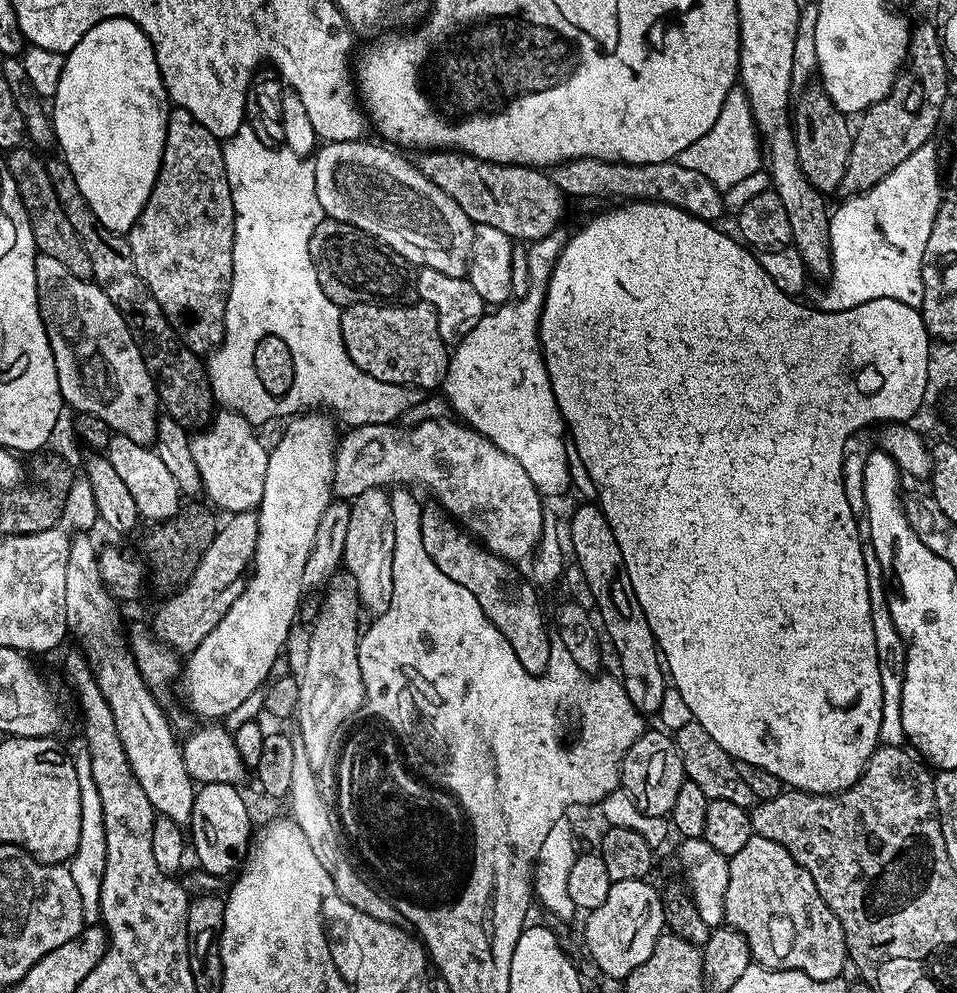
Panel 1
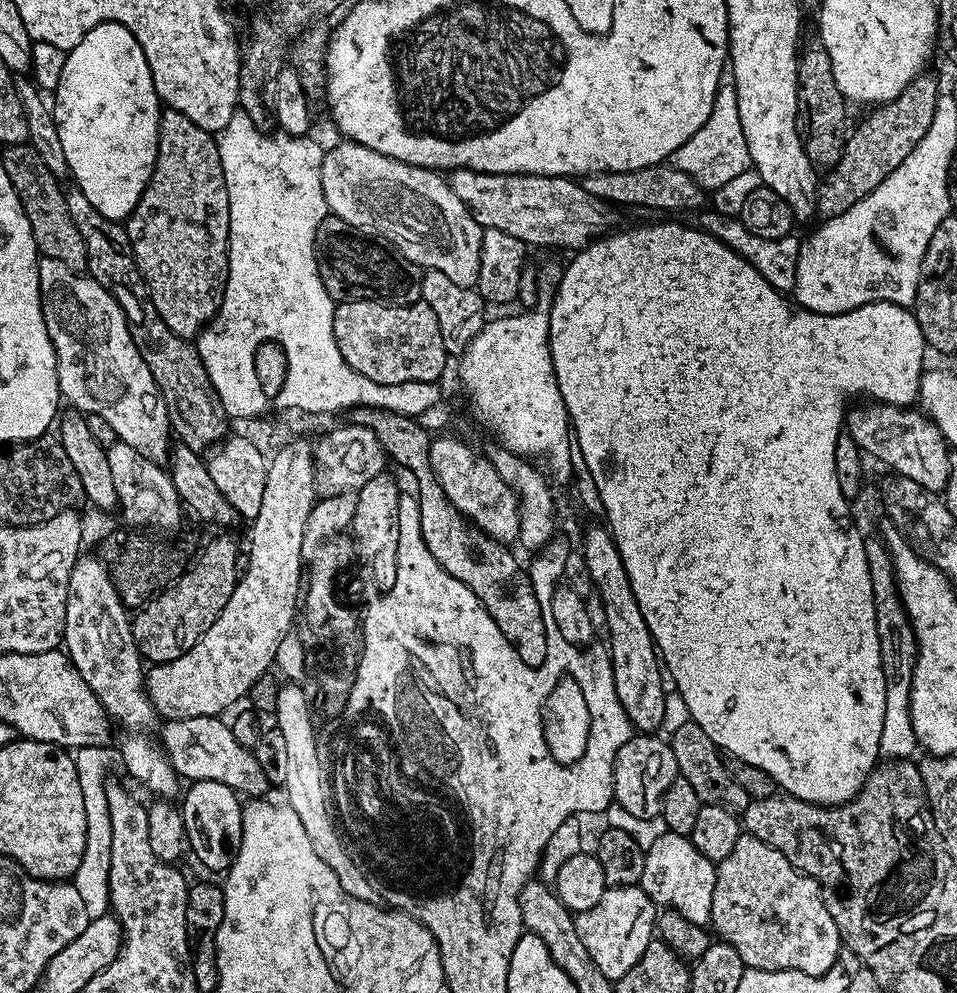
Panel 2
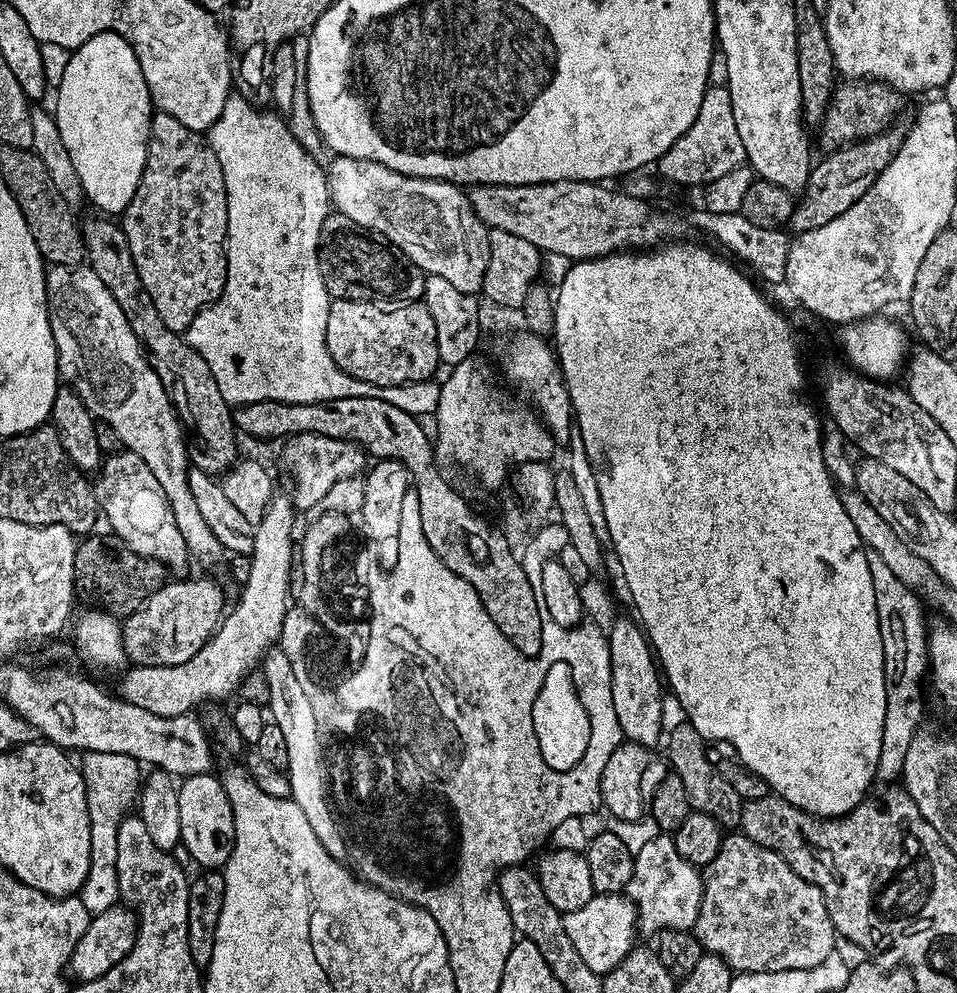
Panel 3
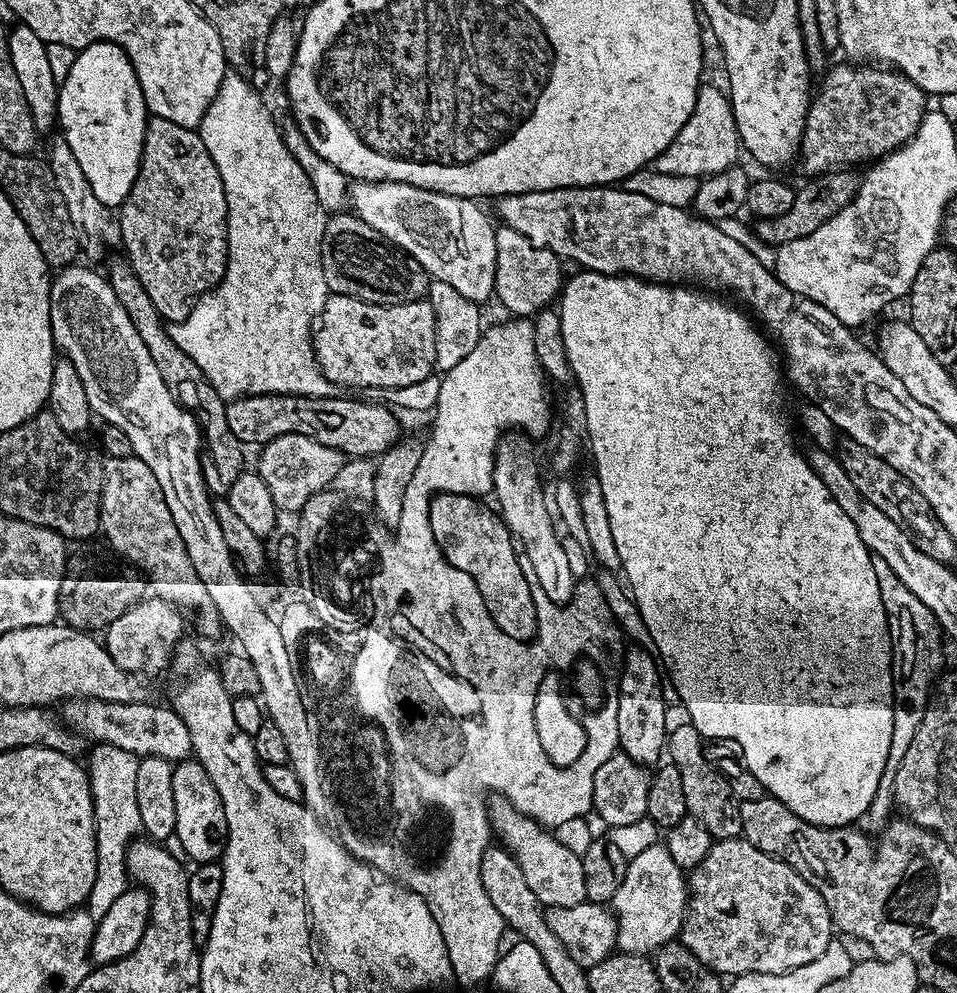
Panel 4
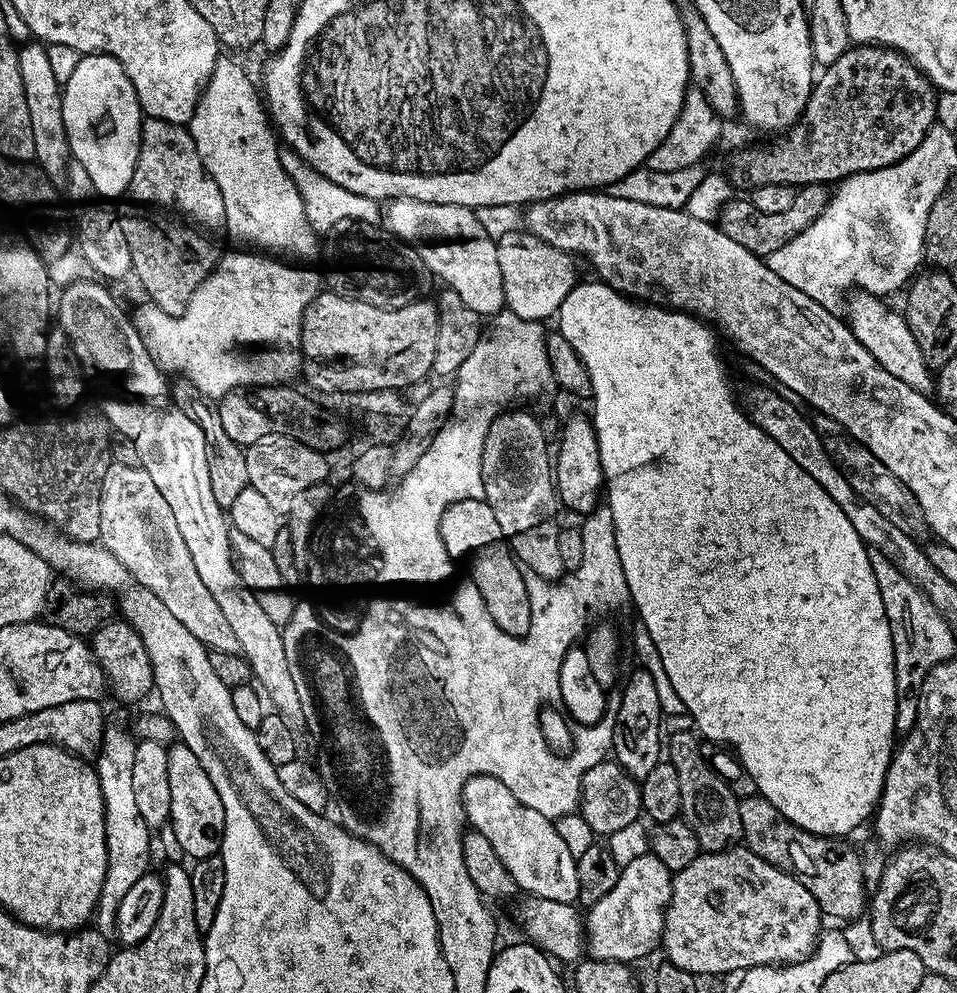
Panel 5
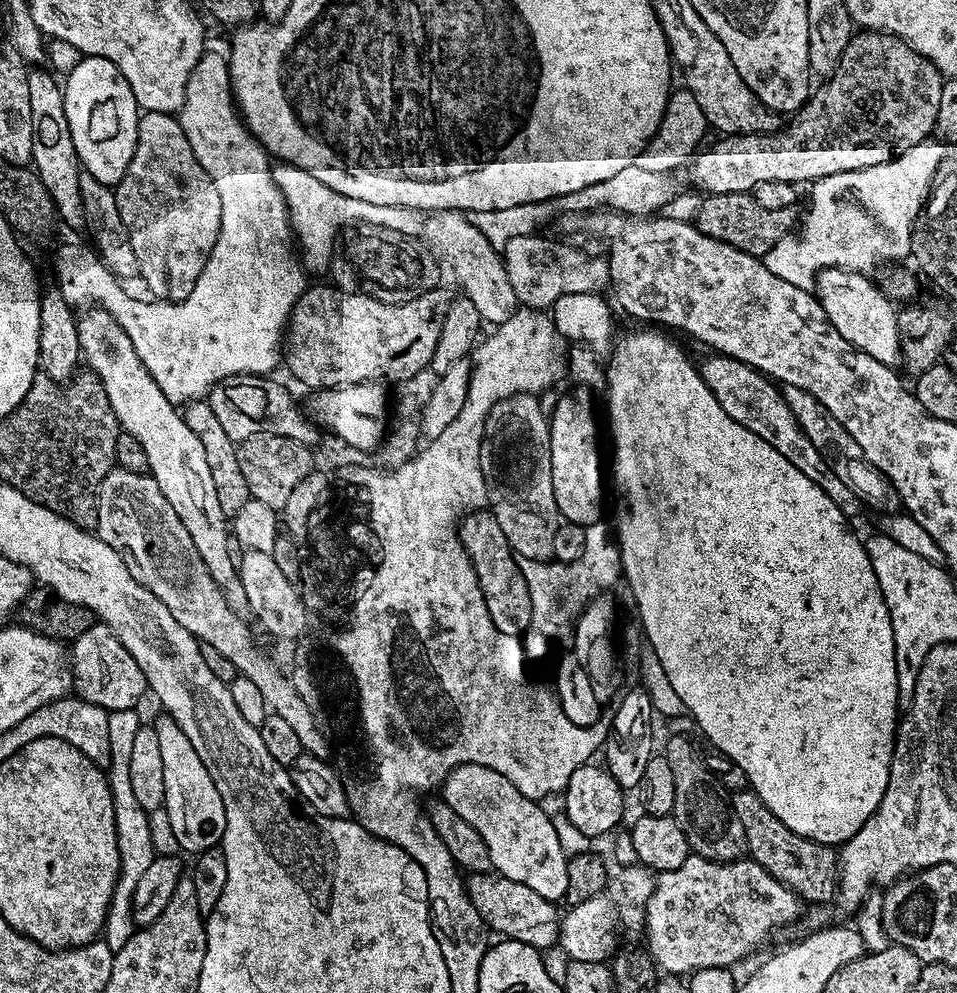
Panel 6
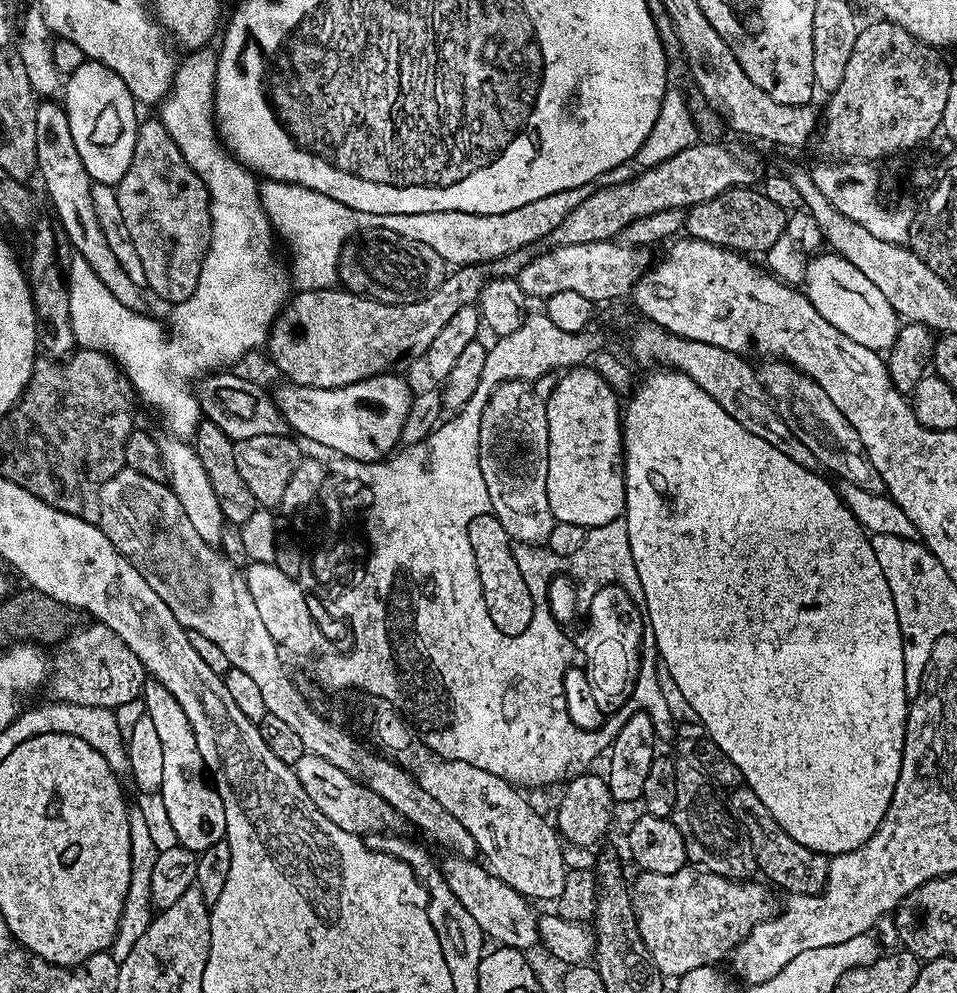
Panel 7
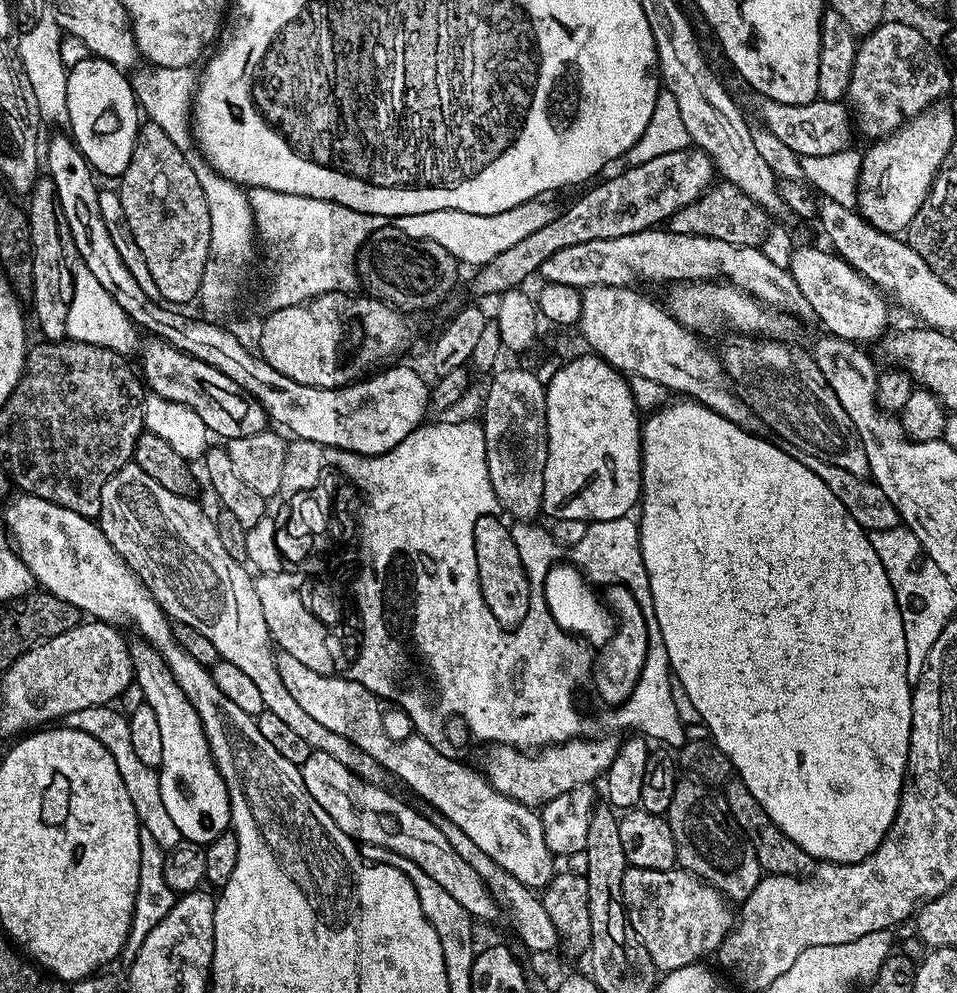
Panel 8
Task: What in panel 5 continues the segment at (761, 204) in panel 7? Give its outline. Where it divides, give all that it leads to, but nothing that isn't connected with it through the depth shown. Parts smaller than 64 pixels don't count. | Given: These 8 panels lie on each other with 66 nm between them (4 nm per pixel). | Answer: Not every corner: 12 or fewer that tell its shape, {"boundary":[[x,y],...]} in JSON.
{"boundary":[[803,185],[779,214],[751,199],[721,210],[722,234],[761,258],[824,213],[829,189]]}

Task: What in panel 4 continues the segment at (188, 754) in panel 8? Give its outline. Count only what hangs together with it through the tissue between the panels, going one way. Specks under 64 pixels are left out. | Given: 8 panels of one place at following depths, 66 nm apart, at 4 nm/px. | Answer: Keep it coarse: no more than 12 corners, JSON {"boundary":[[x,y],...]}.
{"boundary":[[200,761],[173,767],[175,835],[196,864],[219,861],[228,823]]}

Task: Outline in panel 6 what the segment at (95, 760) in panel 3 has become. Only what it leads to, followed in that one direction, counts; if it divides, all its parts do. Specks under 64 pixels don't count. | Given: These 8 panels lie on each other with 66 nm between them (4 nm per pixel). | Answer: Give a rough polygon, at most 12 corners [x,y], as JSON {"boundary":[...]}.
{"boundary":[[136,708],[108,713],[106,775],[120,877],[102,938],[113,953],[134,931],[134,890],[157,856],[150,813],[130,783],[142,727]]}

